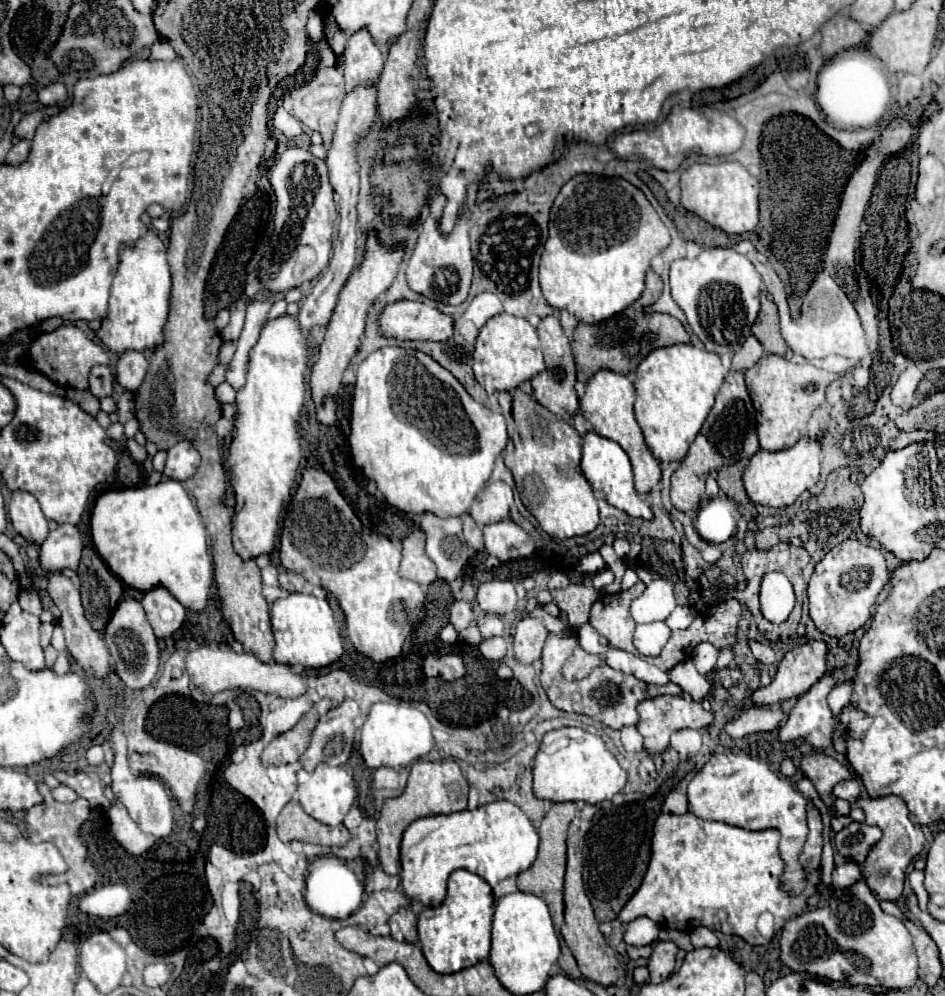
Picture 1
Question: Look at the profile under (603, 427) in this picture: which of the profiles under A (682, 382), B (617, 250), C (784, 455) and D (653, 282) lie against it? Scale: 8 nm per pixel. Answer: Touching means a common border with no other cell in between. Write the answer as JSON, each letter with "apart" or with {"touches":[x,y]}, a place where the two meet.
{"A":{"touches":[642,431]},"B":"apart","C":"apart","D":{"touches":[605,368]}}

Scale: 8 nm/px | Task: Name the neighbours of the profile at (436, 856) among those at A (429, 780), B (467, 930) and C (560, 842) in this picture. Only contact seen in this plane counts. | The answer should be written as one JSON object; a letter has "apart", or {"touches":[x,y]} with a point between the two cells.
{"A":{"touches":[416,820]},"B":{"touches":[447,883]},"C":{"touches":[537,852]}}

